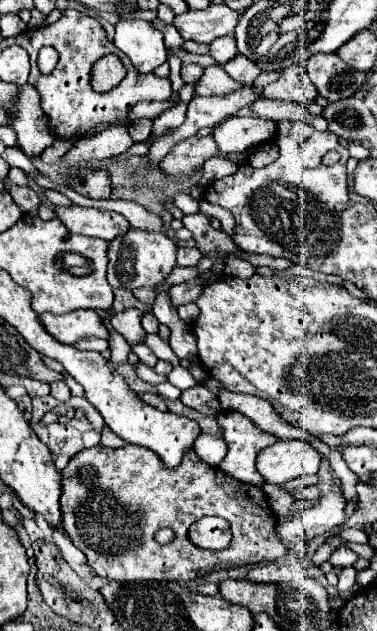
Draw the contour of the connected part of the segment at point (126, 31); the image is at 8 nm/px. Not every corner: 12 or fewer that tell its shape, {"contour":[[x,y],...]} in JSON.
{"contour":[[119,21],[113,43],[147,75],[167,61],[147,21]]}

